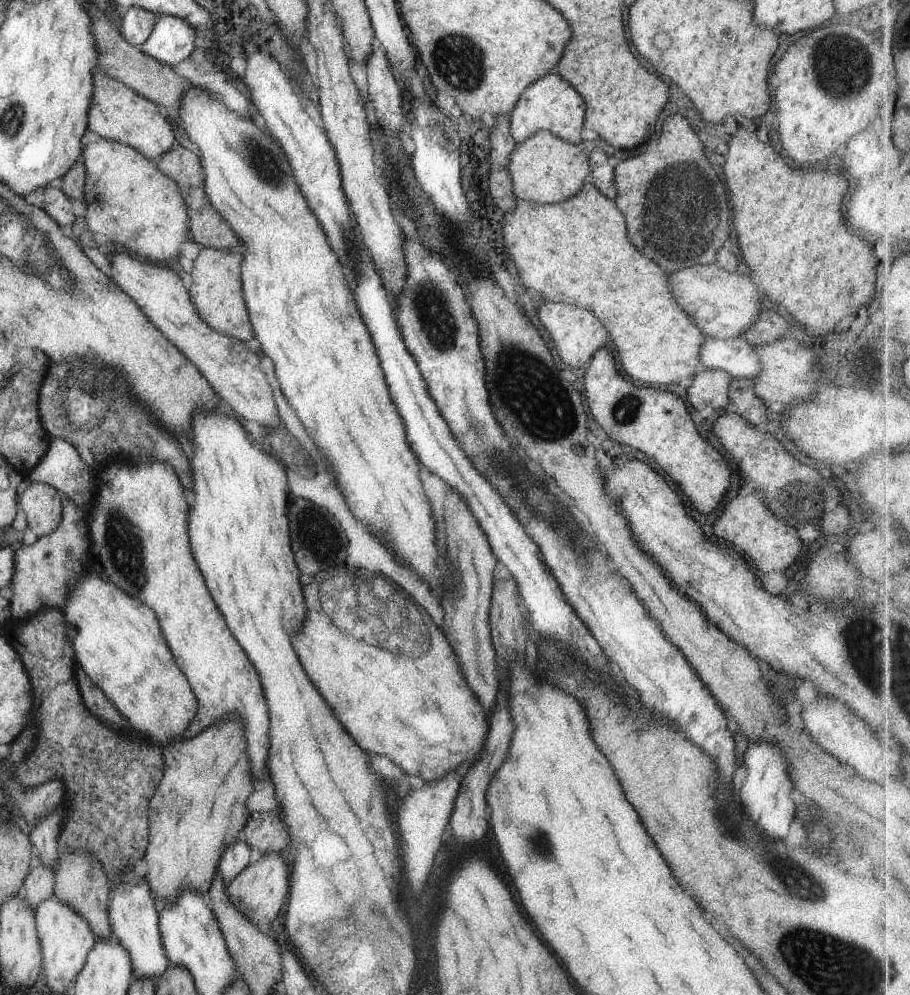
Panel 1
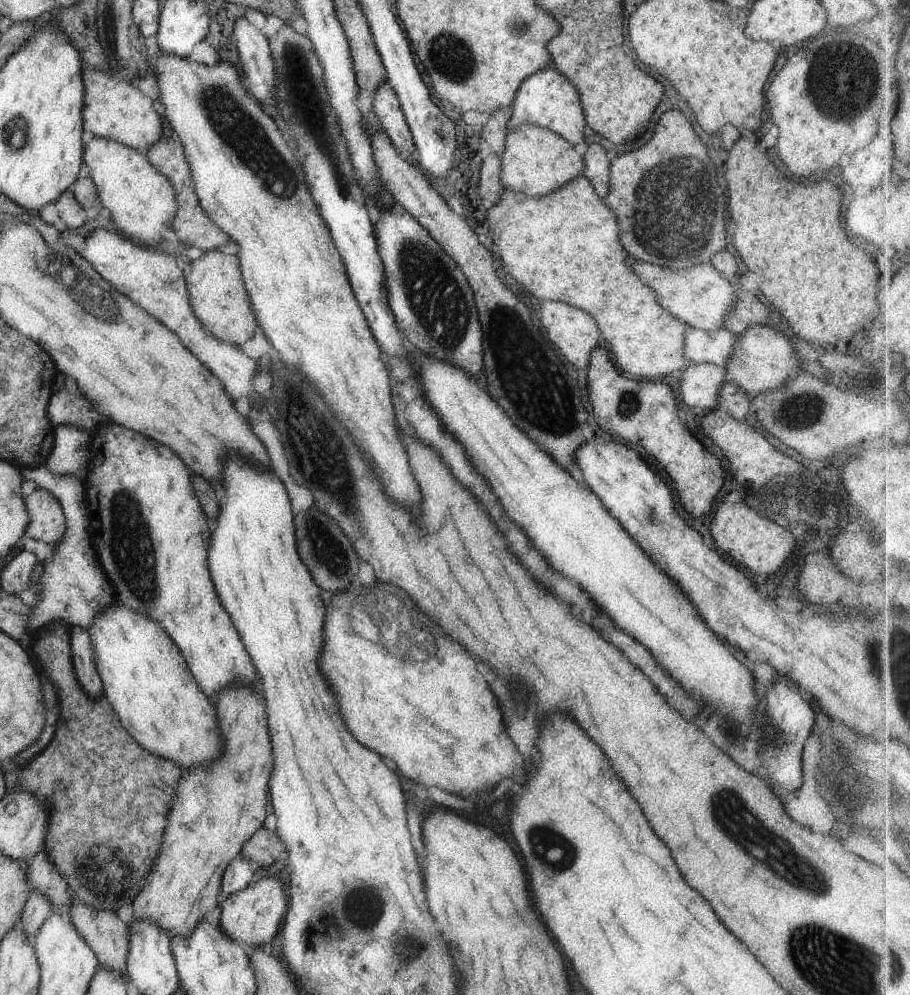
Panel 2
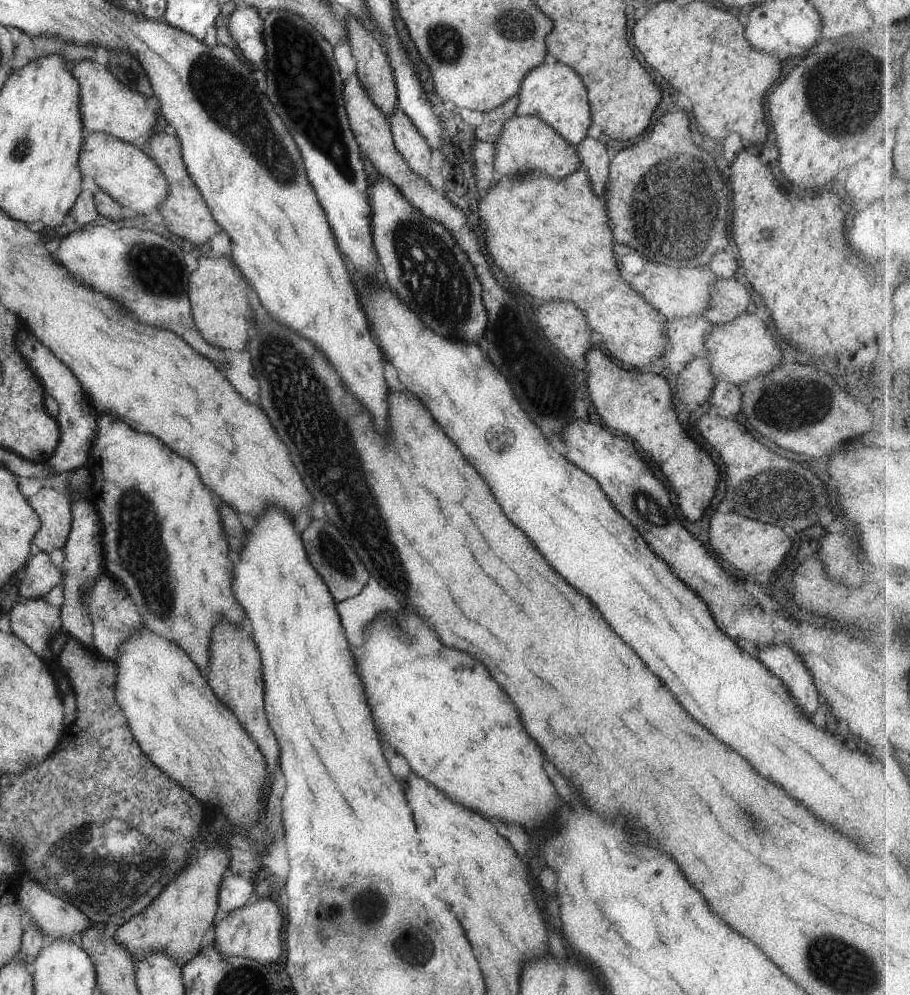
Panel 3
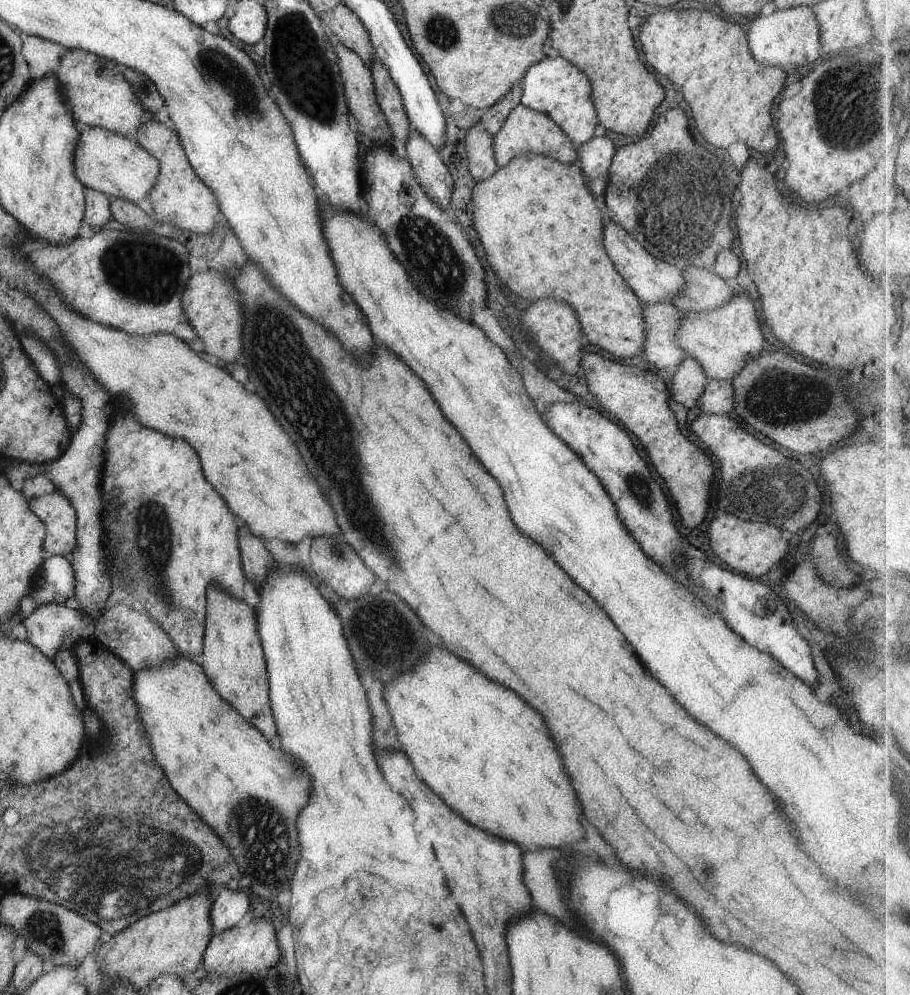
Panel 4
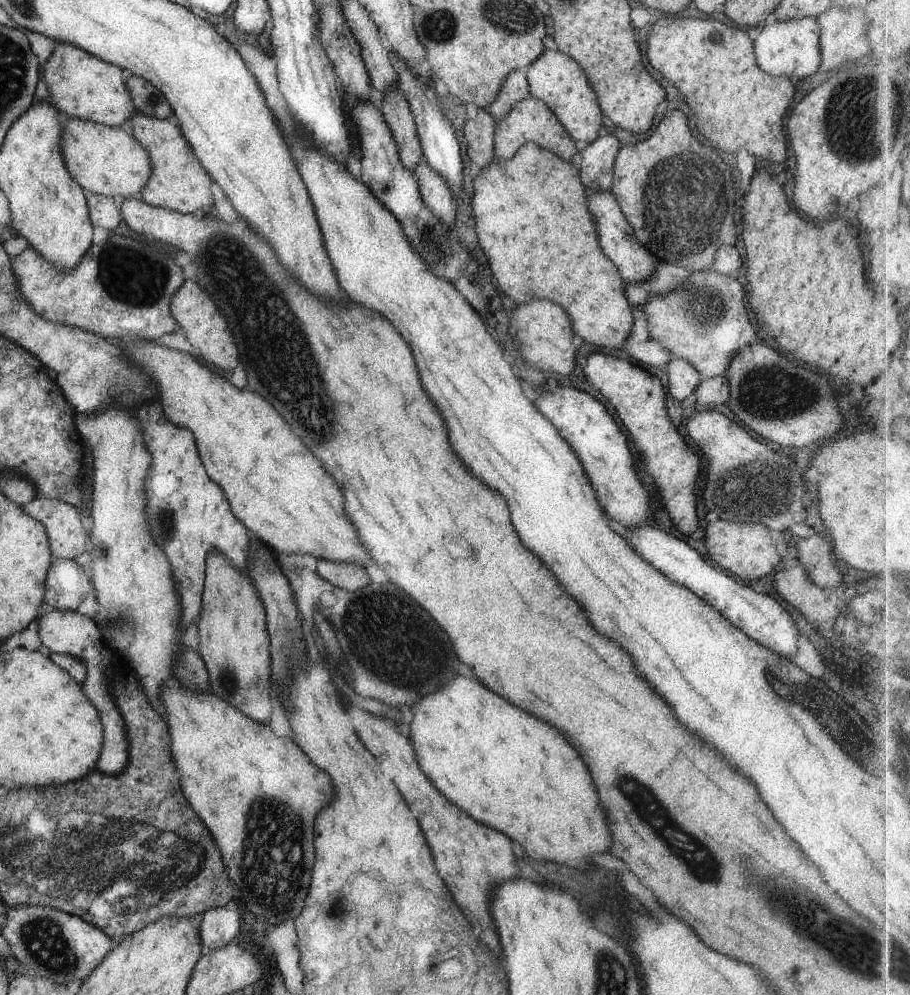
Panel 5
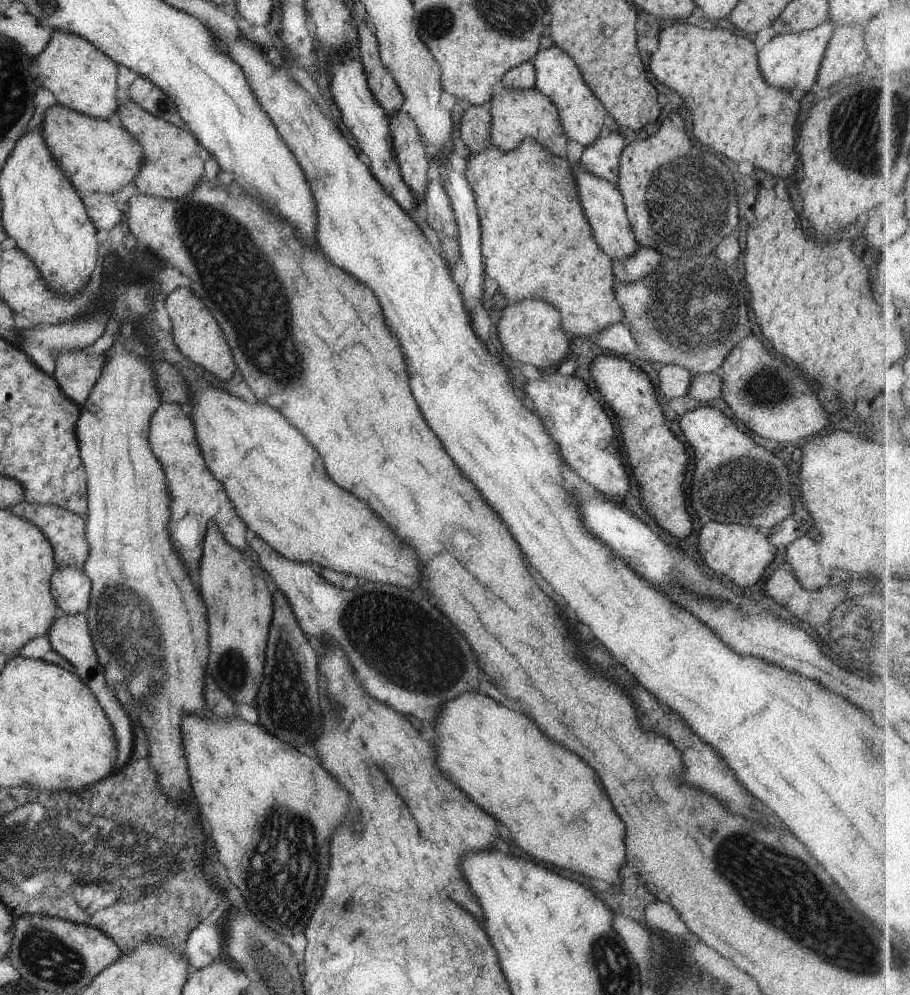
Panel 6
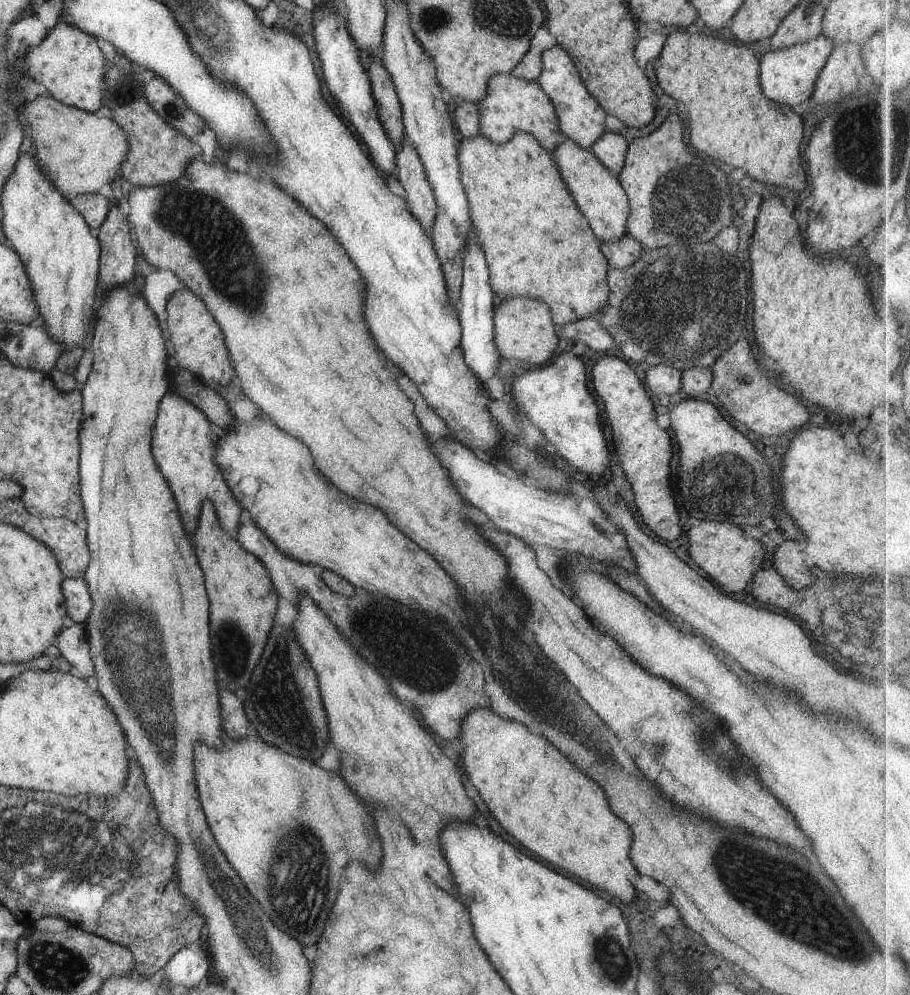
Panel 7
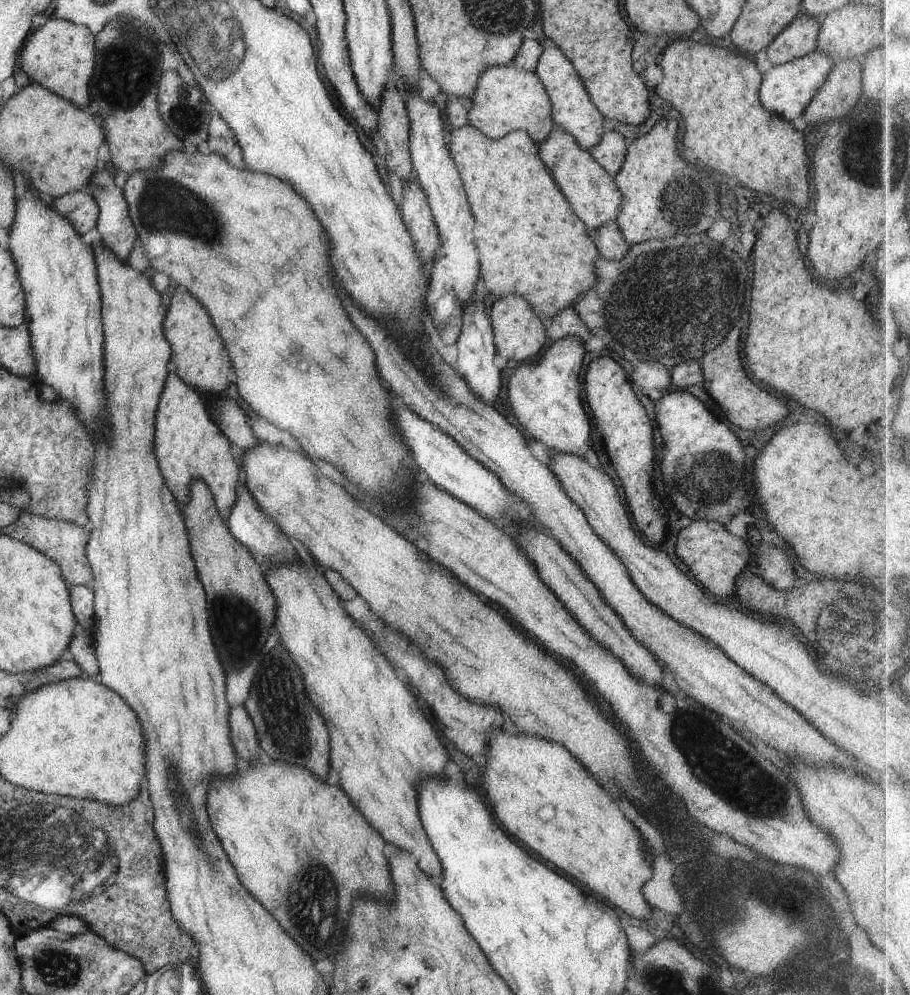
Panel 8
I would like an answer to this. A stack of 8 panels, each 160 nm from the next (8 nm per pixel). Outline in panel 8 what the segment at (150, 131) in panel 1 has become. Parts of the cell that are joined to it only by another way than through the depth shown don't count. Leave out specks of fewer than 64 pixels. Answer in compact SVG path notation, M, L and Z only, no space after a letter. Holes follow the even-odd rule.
M50 17L22 46L20 68L28 75L30 82L60 95L75 106L88 108L92 102L89 90L90 80L95 70L95 36L83 25L68 20Z

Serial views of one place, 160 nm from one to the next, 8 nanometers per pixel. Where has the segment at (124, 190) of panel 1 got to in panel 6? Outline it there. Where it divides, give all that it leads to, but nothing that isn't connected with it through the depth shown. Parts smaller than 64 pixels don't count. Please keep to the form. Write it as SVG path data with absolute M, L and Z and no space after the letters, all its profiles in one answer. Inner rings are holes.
M56 104L44 111L41 130L54 160L80 195L122 191L144 166L143 147L124 127L113 126L108 119L92 118Z

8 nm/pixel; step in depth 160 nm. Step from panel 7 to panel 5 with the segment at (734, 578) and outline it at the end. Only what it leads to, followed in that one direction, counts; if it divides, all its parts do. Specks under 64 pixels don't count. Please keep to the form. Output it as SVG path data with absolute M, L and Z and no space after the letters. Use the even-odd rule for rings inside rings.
M716 520L712 524L708 524L706 528L706 554L710 556L710 560L716 562L720 568L730 570L736 578L742 580L760 581L762 576L770 574L772 570L778 569L776 564L780 562L780 552L778 552L777 541L770 536L770 530L766 526L760 524L738 524L736 522L724 522L724 520Z

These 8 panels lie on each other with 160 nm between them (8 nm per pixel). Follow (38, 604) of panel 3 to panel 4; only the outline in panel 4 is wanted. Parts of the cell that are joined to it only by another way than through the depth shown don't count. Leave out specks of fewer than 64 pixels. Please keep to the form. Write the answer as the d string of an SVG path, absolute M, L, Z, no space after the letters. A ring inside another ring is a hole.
M65 604L40 605L30 617L24 618L23 623L27 628L27 642L48 658L54 657L59 650L73 649L80 641L88 640L96 634L96 623L84 611L68 608Z

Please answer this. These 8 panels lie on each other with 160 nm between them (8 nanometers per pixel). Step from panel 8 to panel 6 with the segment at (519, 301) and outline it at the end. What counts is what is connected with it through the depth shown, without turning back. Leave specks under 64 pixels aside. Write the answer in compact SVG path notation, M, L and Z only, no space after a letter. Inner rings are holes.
M522 300L522 302L509 303L502 311L499 318L496 342L502 342L504 352L516 360L516 362L531 364L537 369L550 368L569 358L573 349L573 343L566 338L566 332L562 330L562 316L560 312L542 300Z

